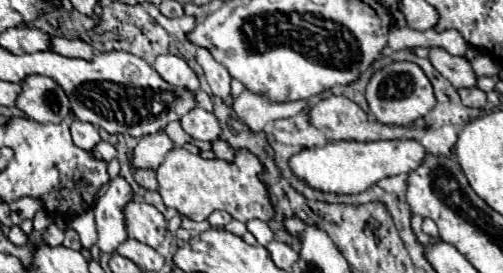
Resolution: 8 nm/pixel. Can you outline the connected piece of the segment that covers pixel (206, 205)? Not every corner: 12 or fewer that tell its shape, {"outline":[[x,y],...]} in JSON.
{"outline":[[173,148],[157,168],[167,208],[195,222],[225,210],[269,222],[263,164]]}

